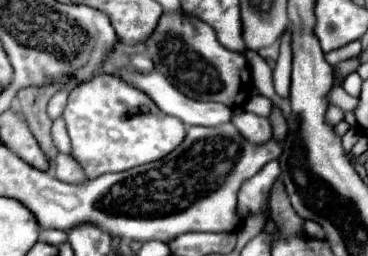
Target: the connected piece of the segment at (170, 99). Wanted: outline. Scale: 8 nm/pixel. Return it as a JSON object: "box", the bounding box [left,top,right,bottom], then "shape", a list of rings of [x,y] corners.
{"box":[118,68,230,126],"shape":[[[126,68],[120,70],[118,76],[122,76],[126,82],[146,92],[164,114],[180,118],[186,126],[220,126],[224,122],[230,122],[228,106],[218,102],[198,102],[188,98],[156,70],[152,70],[150,74],[140,74],[136,70]]]}

